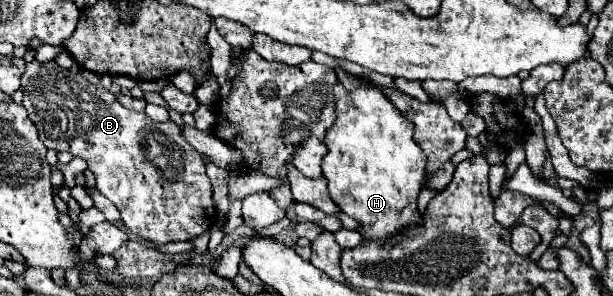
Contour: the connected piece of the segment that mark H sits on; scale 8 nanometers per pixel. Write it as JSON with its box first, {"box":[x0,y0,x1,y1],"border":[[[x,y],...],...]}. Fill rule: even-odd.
{"box":[323,81,427,239],"border":[[[339,81],[333,87],[335,97],[335,111],[337,119],[333,127],[327,131],[323,143],[327,145],[327,155],[323,157],[323,177],[329,183],[331,199],[339,205],[343,213],[363,223],[361,235],[363,239],[387,239],[389,235],[399,233],[403,227],[419,223],[419,211],[417,211],[417,195],[425,181],[425,165],[427,157],[423,155],[421,147],[413,139],[413,127],[411,121],[407,121],[395,105],[383,95],[381,89],[375,85],[363,81],[355,91],[347,91]]]}

